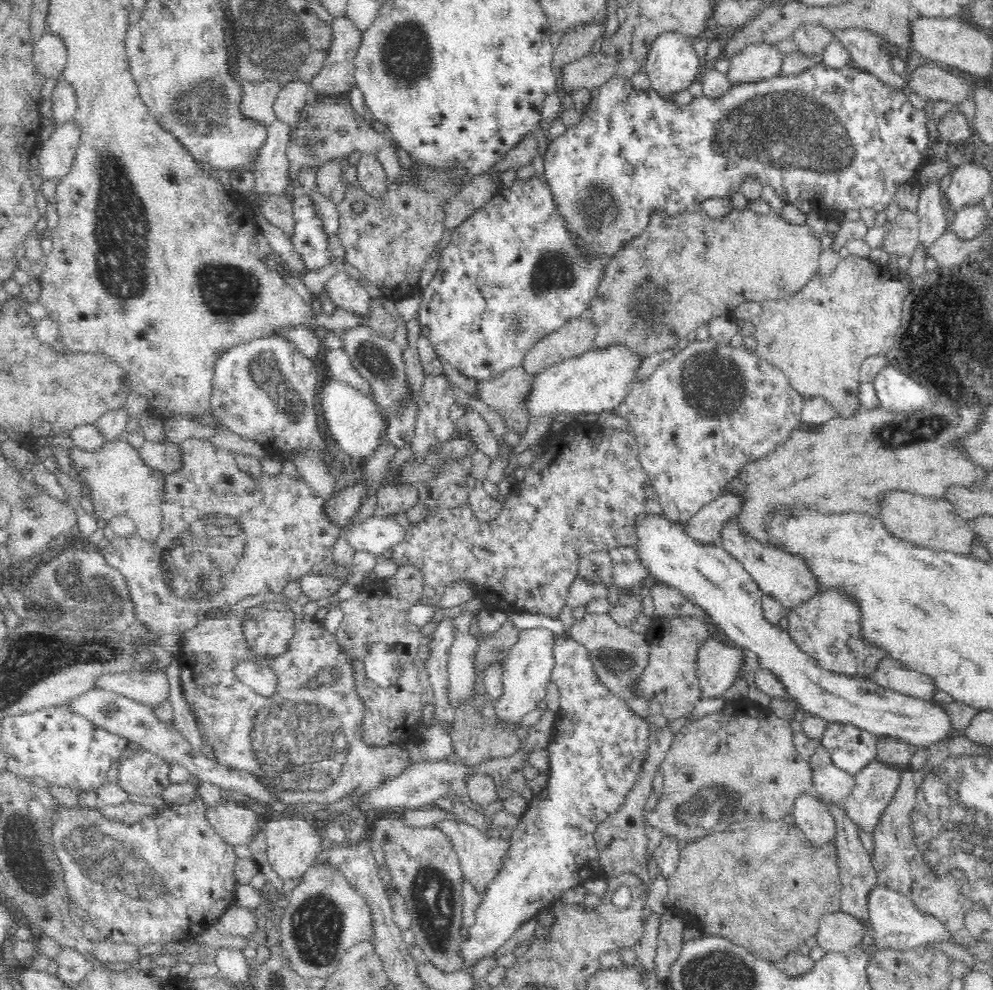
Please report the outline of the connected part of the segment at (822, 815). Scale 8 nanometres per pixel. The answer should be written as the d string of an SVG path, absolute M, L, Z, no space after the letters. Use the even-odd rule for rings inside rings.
M812 792L796 796L792 814L796 819L796 825L814 847L822 847L835 838L834 818L826 804Z

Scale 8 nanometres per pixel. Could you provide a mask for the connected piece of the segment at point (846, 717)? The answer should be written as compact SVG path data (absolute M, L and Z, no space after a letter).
M663 515L638 517L637 535L639 538L637 551L641 564L649 570L654 582L663 582L677 588L690 602L700 606L734 644L755 652L760 666L771 670L780 679L797 707L803 712L818 714L828 723L852 724L876 736L895 737L919 748L954 736L955 728L944 704L934 699L902 694L886 687L880 692L868 690L867 679L826 670L817 664L815 658L802 652L787 631L766 621L762 608L765 593L743 564L718 543L705 544L694 540L686 535L679 522L669 521Z

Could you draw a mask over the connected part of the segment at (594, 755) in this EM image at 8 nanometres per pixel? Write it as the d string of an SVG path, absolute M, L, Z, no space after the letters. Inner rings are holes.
M560 636L556 639L556 642L554 642L554 668L552 668L551 672L551 681L555 682L559 688L561 706L555 716L554 731L547 746L549 762L548 781L546 786L528 802L527 811L522 815L516 829L513 830L513 834L509 838L510 847L506 852L506 856L504 856L504 860L502 860L502 868L498 870L498 875L488 884L486 892L482 895L480 906L476 911L475 923L467 930L468 936L461 944L462 957L464 957L468 967L474 966L481 959L496 953L506 940L512 938L512 934L520 928L522 922L534 918L538 911L551 906L553 902L559 901L564 892L581 885L589 879L603 876L602 865L598 860L599 853L595 848L595 829L610 816L617 814L621 810L627 794L630 794L634 783L643 770L646 759L649 758L651 724L642 713L634 710L632 705L620 699L620 697L616 696L601 683L598 676L594 673L594 664L590 661L588 650L583 645L566 636Z

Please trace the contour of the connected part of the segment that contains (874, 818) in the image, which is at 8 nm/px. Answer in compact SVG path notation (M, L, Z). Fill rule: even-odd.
M875 759L854 774L855 786L842 803L858 829L872 834L896 792L902 774L904 771L900 768Z

